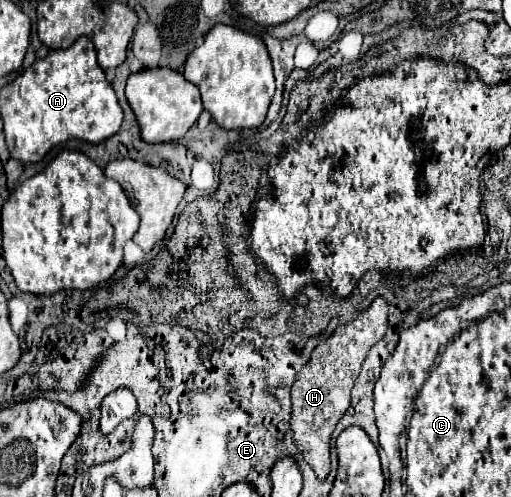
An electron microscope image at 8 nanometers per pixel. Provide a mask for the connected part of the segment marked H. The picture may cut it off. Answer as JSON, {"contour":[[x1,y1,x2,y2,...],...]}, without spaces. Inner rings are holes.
{"contour":[[376,297,372,301,372,305,358,319,336,327,336,331,328,339,322,339,316,345,316,349,312,351,312,359,308,361,308,365,298,373,298,381,292,387,292,419,290,419,290,425,294,431,294,443,304,453,304,459,312,465,318,479,326,479,326,475,330,471,330,439,332,439,332,433,336,429,336,423,344,417,344,413,350,407,350,391,352,391,352,385,354,385,354,381,362,369,362,361,366,359,372,345,376,345,386,335,386,327,388,327,388,305,386,305,386,299]]}

